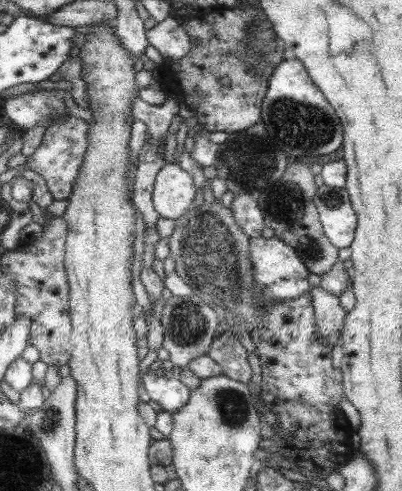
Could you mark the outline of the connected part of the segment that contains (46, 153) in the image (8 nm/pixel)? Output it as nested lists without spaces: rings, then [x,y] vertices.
[[[70,117],[61,121],[57,120],[45,129],[41,144],[37,146],[33,154],[26,156],[24,164],[27,169],[31,169],[43,177],[53,200],[65,200],[69,198],[69,194],[72,192],[87,148],[88,124],[85,121]]]

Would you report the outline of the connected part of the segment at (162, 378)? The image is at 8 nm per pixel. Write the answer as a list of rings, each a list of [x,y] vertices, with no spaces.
[[[155,366],[147,369],[141,376],[141,383],[147,396],[161,406],[162,410],[175,413],[189,398],[190,390],[179,379],[156,370]]]

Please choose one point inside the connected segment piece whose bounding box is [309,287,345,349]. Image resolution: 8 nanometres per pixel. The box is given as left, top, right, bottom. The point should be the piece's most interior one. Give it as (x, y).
(329, 316)

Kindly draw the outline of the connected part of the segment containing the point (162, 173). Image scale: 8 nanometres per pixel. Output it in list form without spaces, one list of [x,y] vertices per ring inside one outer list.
[[[164,162],[152,186],[151,200],[155,213],[175,221],[192,207],[196,186],[192,176],[177,163]]]

